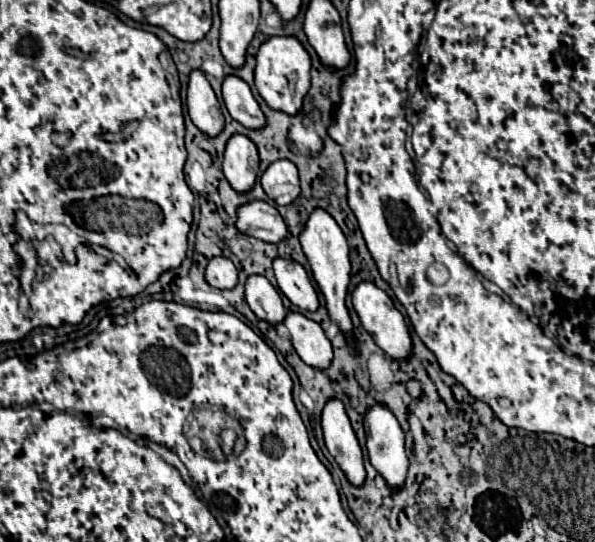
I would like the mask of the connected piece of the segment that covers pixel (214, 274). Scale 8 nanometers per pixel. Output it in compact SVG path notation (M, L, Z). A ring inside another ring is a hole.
M215 257L207 265L205 279L207 279L207 283L211 287L225 291L225 289L233 289L237 285L239 273L237 273L237 267L233 265L231 259L227 259L227 257Z

